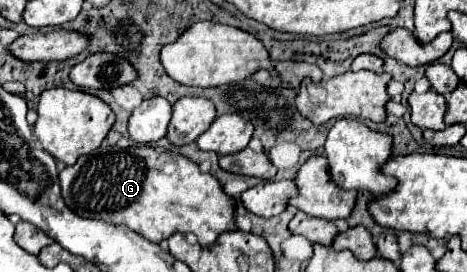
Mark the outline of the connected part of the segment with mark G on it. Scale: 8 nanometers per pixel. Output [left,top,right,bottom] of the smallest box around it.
[59,146,235,246]

